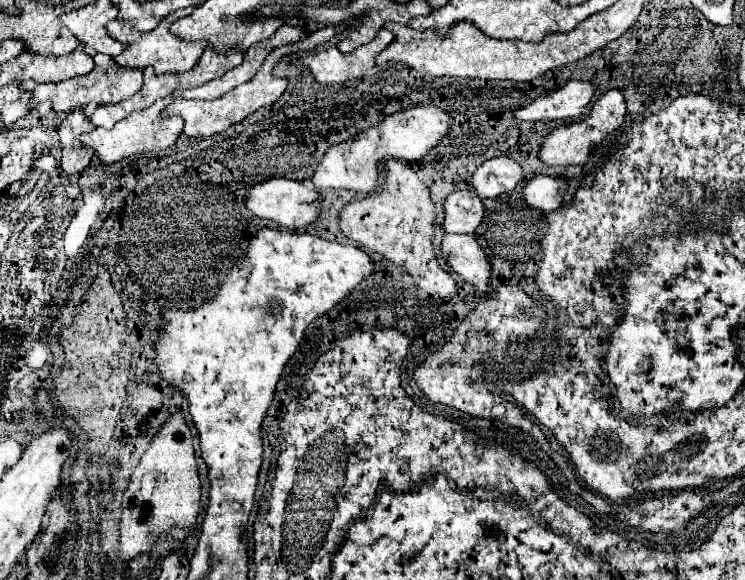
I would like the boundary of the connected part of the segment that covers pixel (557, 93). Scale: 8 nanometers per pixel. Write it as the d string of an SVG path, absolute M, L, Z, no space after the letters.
M566 81L562 87L534 99L530 105L518 109L514 117L518 121L542 121L542 119L572 119L580 117L594 95L594 85L586 81Z

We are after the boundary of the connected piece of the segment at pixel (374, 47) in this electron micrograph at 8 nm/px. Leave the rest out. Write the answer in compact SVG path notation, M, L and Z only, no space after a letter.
M382 29L376 39L364 47L358 47L350 53L338 51L338 47L328 47L318 55L306 59L308 69L314 79L320 83L344 83L348 79L360 79L366 75L376 75L390 69L394 63L376 65L376 57L382 49L386 49L394 39L394 33Z

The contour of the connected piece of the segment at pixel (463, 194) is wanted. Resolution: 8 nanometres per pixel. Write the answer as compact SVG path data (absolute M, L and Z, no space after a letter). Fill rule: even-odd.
M474 189L454 191L444 199L444 233L474 233L482 221L484 205Z

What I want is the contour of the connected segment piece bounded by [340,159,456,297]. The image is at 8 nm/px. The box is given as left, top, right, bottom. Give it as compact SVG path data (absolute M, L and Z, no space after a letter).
M394 159L384 161L384 171L386 171L384 181L376 189L376 193L370 193L368 197L364 197L360 201L350 201L348 205L342 207L342 211L340 211L340 231L346 237L350 237L358 247L364 247L366 251L374 251L374 253L382 255L382 259L386 259L390 263L396 263L398 267L408 271L412 281L416 285L420 285L422 289L426 289L430 293L438 293L440 297L446 297L448 293L452 293L456 289L456 283L454 283L454 279L448 271L440 269L440 265L436 261L436 255L432 251L434 203L430 201L428 187L418 179L416 171L410 165L396 163Z

